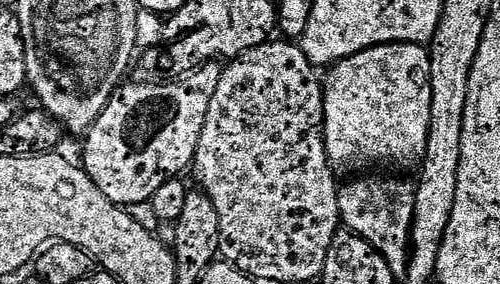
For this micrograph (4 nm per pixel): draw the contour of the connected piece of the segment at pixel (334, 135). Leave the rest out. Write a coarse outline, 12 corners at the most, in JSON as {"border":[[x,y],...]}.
{"border":[[384,42],[330,69],[336,173],[418,169],[432,53]]}

